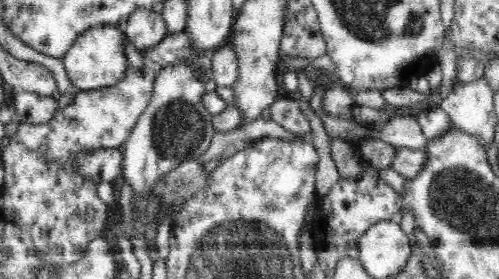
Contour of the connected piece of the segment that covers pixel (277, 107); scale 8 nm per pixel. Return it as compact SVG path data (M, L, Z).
M283 95L270 105L271 119L283 126L285 130L296 134L307 134L311 131L310 122L299 107L299 100L292 95Z

